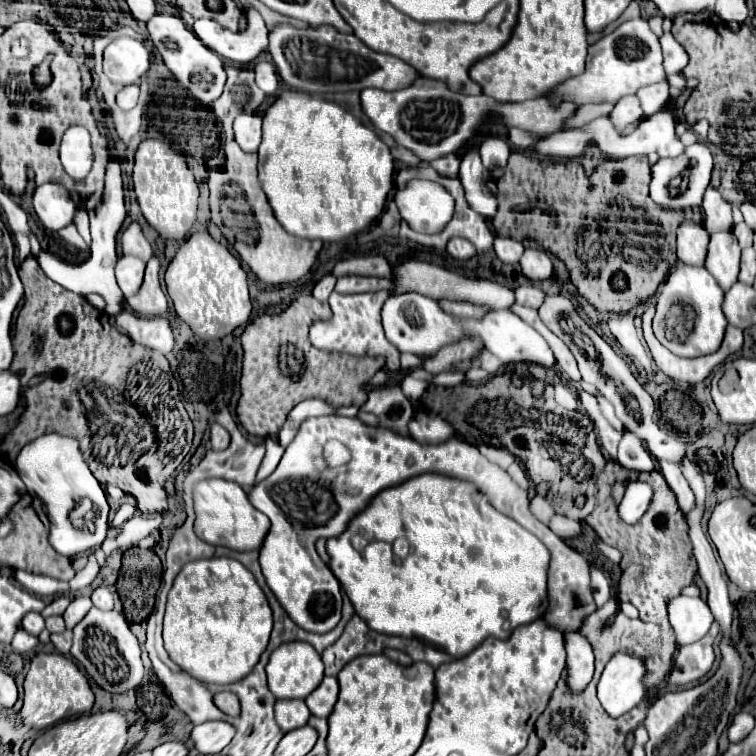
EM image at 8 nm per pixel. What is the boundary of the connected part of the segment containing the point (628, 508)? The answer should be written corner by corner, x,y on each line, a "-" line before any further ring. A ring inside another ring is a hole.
630,481
626,485
626,493
620,503
620,515
628,523
636,523
646,513
650,497
652,497
650,485
646,485
642,481

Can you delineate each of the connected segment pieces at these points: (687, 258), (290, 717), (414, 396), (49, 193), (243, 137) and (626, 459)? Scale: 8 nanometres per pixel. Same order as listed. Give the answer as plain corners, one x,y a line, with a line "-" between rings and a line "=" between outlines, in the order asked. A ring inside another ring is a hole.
684,221
678,227
678,259
688,265
704,265
708,253
708,233
700,223
=
276,701
274,713
276,713
276,723
284,733
306,725
310,717
310,711
304,701
=
410,375
404,377
404,381
402,381
404,395
414,403
420,403
420,397
424,395
426,387
428,387
428,381
418,381
418,379
412,379
=
44,183
34,191
34,211
40,221
66,221
70,225
78,211
68,189
58,183
=
238,115
234,119
234,137
244,151
256,151
262,139
262,119
258,115
=
624,433
624,439
620,441
618,449
618,463
628,469
636,471
652,471
654,469
654,459
642,445
642,441
634,433

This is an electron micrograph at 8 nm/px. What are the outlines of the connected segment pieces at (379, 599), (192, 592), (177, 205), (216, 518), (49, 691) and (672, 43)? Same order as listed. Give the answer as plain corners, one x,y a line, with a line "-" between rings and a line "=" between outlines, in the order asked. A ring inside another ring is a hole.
424,473
424,475
416,475
412,479
406,479
404,483
394,485
390,489
382,489
382,493
378,493
372,499
372,503
350,521
348,529
342,535
330,537
326,541
326,547
328,547
330,559
332,559
330,569
334,571
336,579
344,585
356,613
370,625
370,629
374,629
378,633
388,633
388,635
426,639
428,643
444,649
446,653
450,653
456,659
468,655
486,637
506,639
518,625
528,625
528,623
536,621
536,617
540,617
544,611
542,607
546,603
546,571
548,571
548,561
550,561
548,549
544,547
544,543
538,537
534,537
530,531
526,531
514,519
496,511
488,503
486,495
480,493
474,487
474,483
470,483
470,481
446,477
440,473
=
196,559
182,567
168,593
164,647
188,675
206,683
234,683
258,663
272,631
272,609
254,575
236,559
=
146,139
136,149
132,181
144,219
164,239
184,239
196,221
198,207
198,183
188,169
184,157
176,153
166,141
=
224,479
198,481
194,485
194,511
196,511
194,531
202,541
210,545
222,545
236,551
260,549
270,529
268,517
250,505
248,495
234,481
224,481
=
38,653
30,661
30,669
24,679
24,705
20,709
22,723
32,729
46,729
64,719
90,713
94,705
94,693
88,679
76,667
76,663
60,653
=
664,33
660,37
660,45
662,45
662,53
664,53
664,73
666,75
680,73
680,69
686,67
686,63
688,63
688,55
682,49
682,45
672,37
672,33

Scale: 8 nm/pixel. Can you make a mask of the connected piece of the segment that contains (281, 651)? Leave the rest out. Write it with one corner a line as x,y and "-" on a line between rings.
290,641
280,645
270,655
270,661
266,665
266,675
268,675
268,689
274,693
276,699
304,699
320,685
324,677
324,665
320,653
310,643

